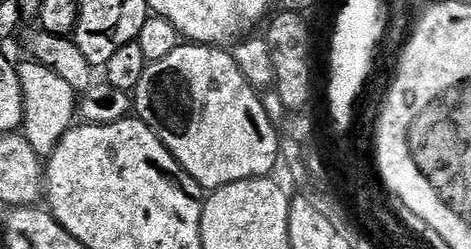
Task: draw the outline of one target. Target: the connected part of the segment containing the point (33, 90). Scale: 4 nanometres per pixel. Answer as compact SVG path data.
M33 59L18 65L21 93L24 96L24 118L22 134L39 155L55 153L60 140L73 128L78 117L78 93L74 85L56 75L50 67L40 65Z

